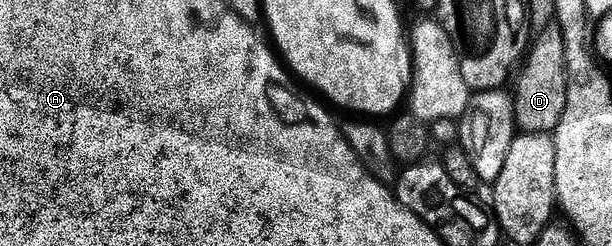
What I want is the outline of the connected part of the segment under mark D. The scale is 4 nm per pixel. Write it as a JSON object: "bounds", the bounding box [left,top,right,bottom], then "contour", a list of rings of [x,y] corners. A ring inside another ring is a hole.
{"bounds":[513,24,567,135],"contour":[[[550,24],[534,37],[520,72],[513,91],[516,127],[525,134],[550,135],[556,131],[567,104],[566,50],[562,32],[556,24]]]}

